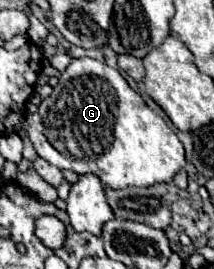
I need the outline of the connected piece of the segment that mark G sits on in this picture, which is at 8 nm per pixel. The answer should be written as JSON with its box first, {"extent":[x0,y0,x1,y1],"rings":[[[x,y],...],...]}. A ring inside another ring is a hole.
{"extent":[23,57,187,189],"rings":[[[91,57],[73,59],[69,63],[69,67],[59,77],[59,85],[47,99],[43,99],[39,111],[35,115],[27,115],[23,129],[33,141],[33,147],[39,157],[59,169],[71,169],[79,175],[95,173],[111,189],[123,189],[129,185],[149,187],[155,183],[169,183],[187,163],[183,143],[163,121],[163,117],[145,105],[141,95],[137,95],[127,85],[127,81],[117,69],[111,69],[107,63]]]}

